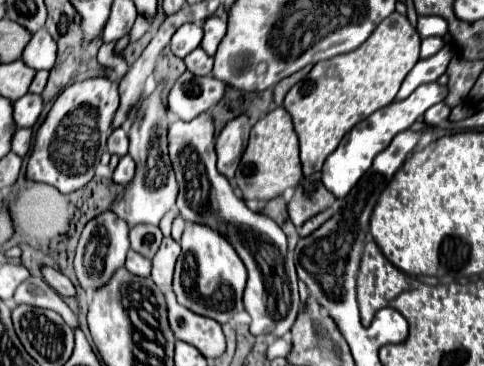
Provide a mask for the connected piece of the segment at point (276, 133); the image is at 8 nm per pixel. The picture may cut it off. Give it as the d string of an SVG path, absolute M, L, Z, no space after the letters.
M279 106L253 126L235 180L245 200L273 200L281 196L287 188L295 188L301 176L303 172L299 160L299 138L295 134L289 112Z

